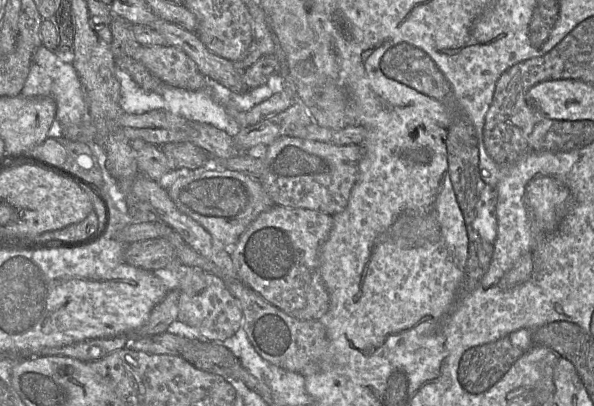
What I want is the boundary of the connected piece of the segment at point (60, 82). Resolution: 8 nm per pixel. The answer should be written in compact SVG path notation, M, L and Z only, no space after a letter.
M41 45L33 55L28 77L20 95L24 97L51 97L56 102L56 120L51 136L62 136L65 126L76 126L89 120L88 106L76 69L72 62L63 62L58 55Z

